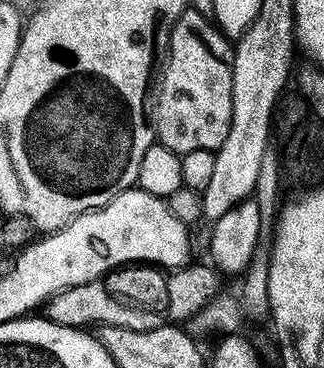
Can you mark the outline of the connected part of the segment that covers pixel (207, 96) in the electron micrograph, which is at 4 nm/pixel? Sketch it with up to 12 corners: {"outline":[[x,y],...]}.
{"outline":[[173,34],[154,135],[182,156],[230,133],[232,69]]}

